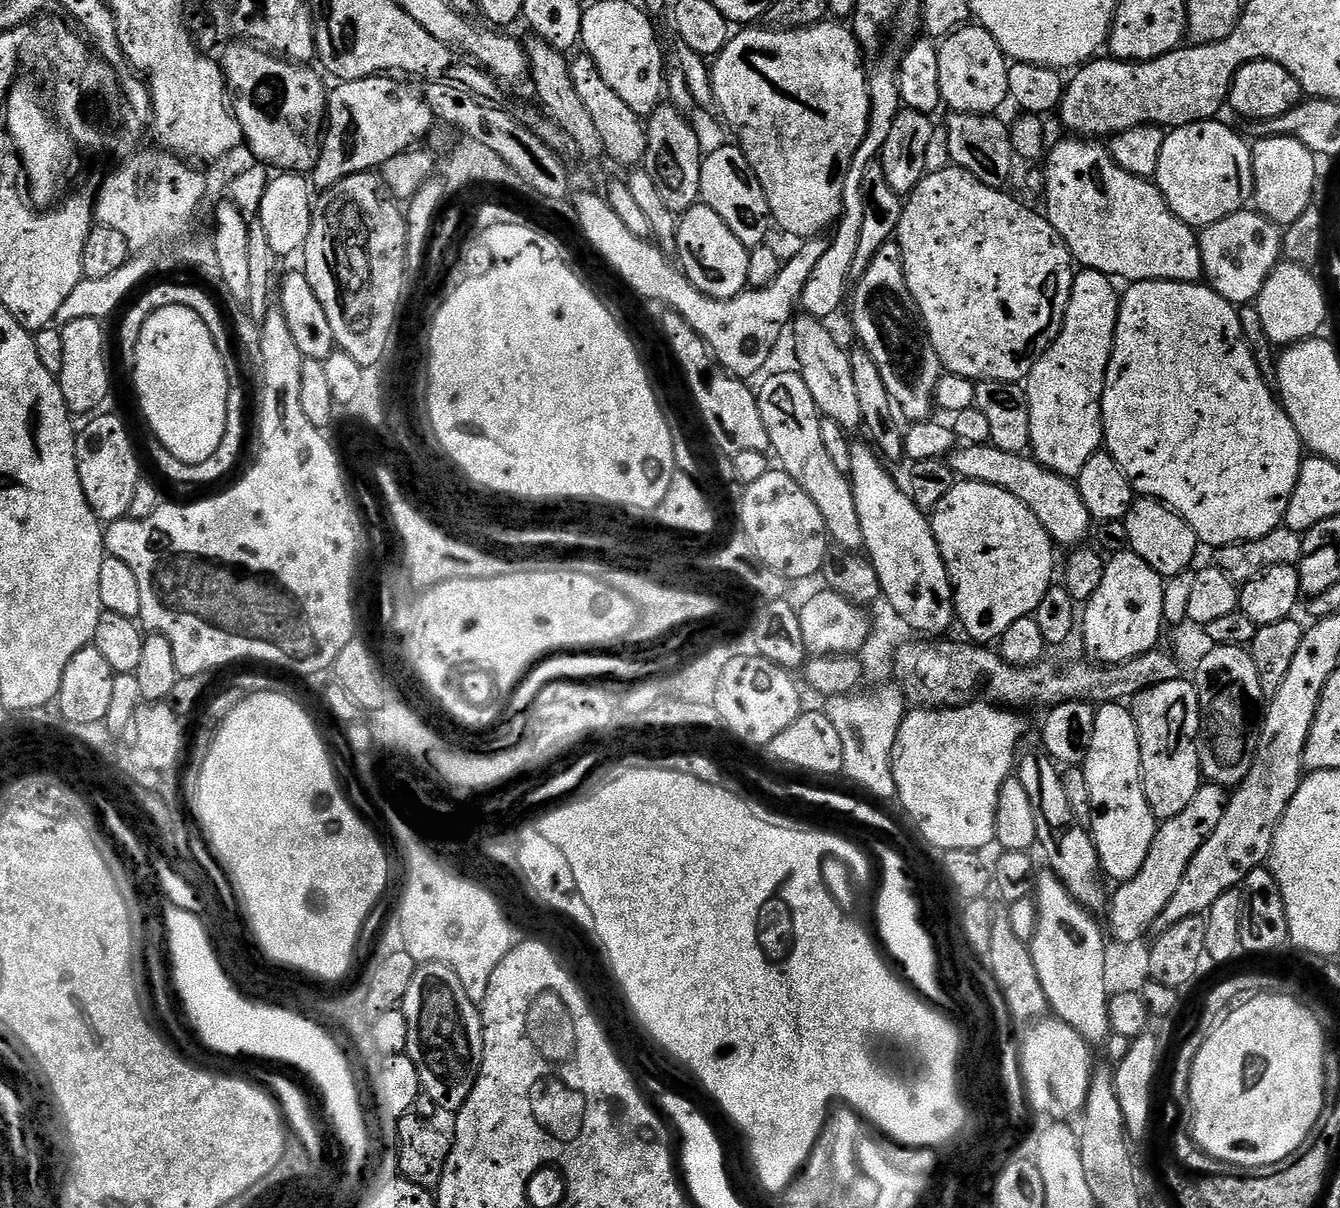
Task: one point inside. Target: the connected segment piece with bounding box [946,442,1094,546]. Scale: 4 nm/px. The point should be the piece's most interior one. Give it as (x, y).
(1054, 499)

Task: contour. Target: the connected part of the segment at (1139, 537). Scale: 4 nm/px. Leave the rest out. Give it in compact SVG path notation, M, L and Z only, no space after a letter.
M1151 498L1137 499L1124 515L1123 522L1129 549L1136 552L1138 558L1142 558L1142 562L1150 565L1158 575L1165 578L1177 576L1179 572L1187 572L1193 567L1192 559L1198 549L1194 530L1167 504Z

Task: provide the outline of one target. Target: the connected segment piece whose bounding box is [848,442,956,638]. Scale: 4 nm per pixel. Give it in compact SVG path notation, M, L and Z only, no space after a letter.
M853 443L848 474L852 481L854 503L858 505L858 518L862 522L863 551L874 570L878 570L883 599L898 610L913 633L929 632L929 637L936 638L947 633L944 631L956 620L952 579L932 533L931 519L914 506L907 491L896 485L895 478L884 467L885 461L871 443Z

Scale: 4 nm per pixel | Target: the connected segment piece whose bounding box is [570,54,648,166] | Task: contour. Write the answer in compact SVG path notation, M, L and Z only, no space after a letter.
M586 54L573 55L570 60L570 78L574 78L574 90L582 97L582 102L586 110L590 110L590 118L594 118L594 126L598 130L598 135L602 137L604 155L616 164L630 164L636 166L641 163L646 154L646 142L648 141L648 130L645 121L610 86L606 86L602 74L598 74L598 66L594 58Z

